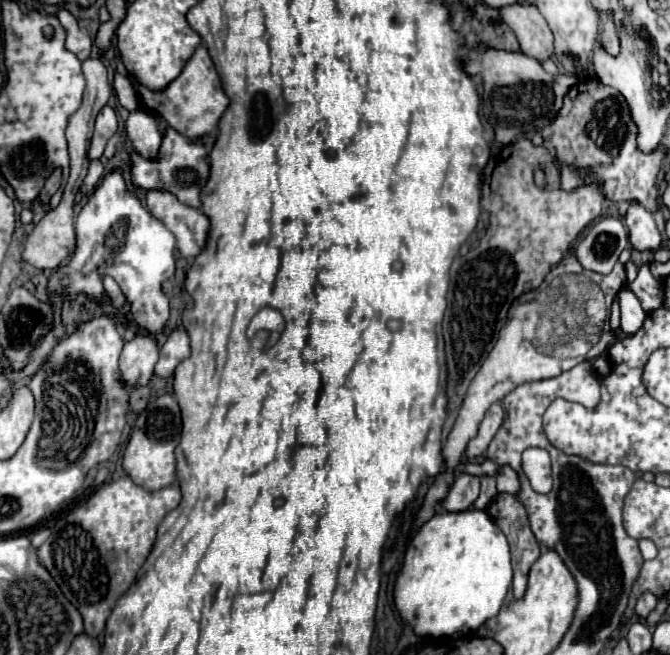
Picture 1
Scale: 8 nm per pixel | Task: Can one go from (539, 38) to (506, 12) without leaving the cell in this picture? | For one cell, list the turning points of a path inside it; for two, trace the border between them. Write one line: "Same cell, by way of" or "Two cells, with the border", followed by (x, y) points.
Same cell, by way of (525, 21)

